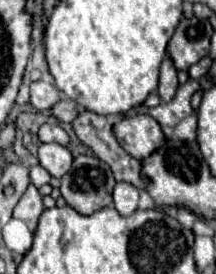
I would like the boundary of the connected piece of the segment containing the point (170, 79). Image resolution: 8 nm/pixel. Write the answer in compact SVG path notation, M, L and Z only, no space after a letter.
M167 55L161 63L161 77L159 77L159 97L161 101L171 101L177 91L177 69L173 65L173 59Z

